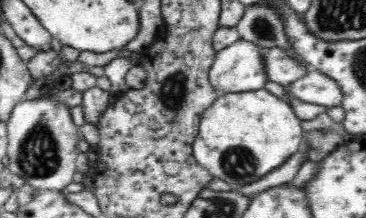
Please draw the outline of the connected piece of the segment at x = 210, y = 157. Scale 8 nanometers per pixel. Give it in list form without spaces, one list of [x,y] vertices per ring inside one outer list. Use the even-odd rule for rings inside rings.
[[[260,89],[242,93],[222,94],[210,108],[206,108],[199,133],[193,141],[193,157],[199,165],[206,168],[214,177],[220,177],[229,185],[246,185],[252,183],[266,173],[283,165],[296,151],[302,149],[306,132],[302,128],[303,121],[294,114],[291,105],[284,103]]]

